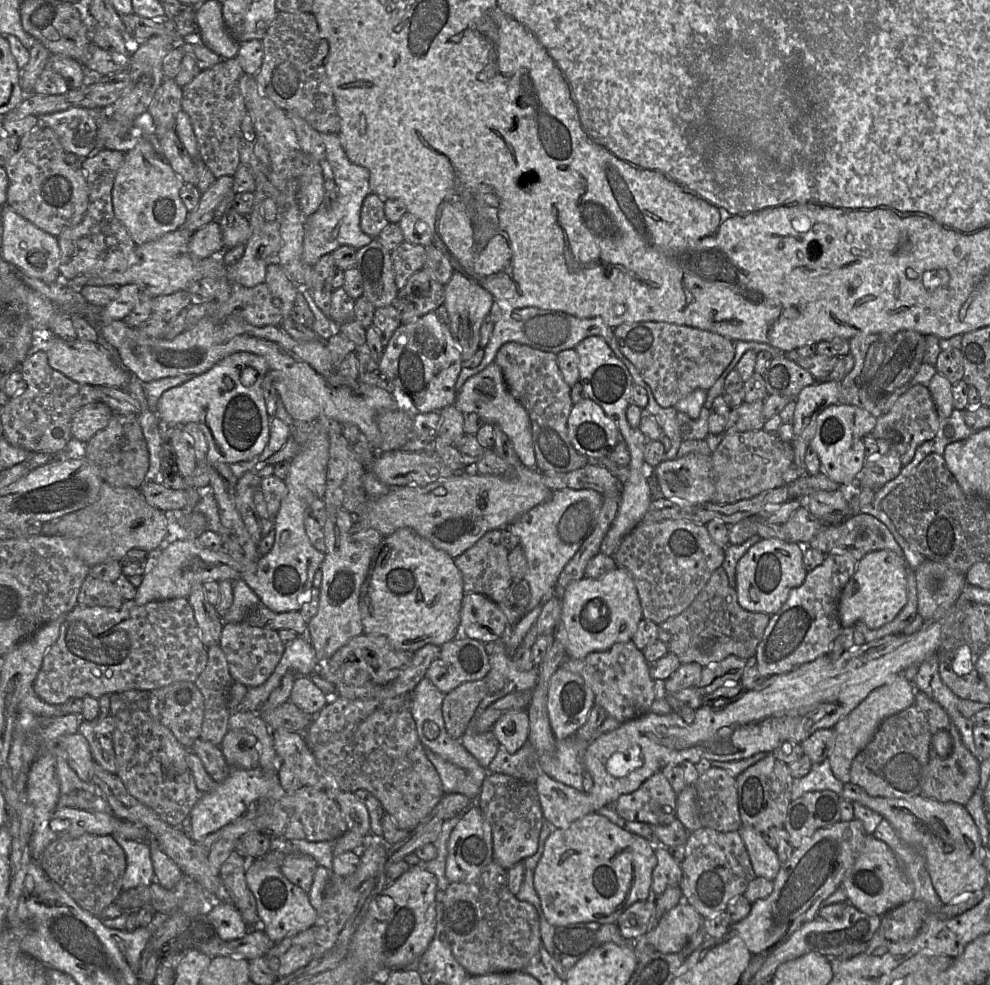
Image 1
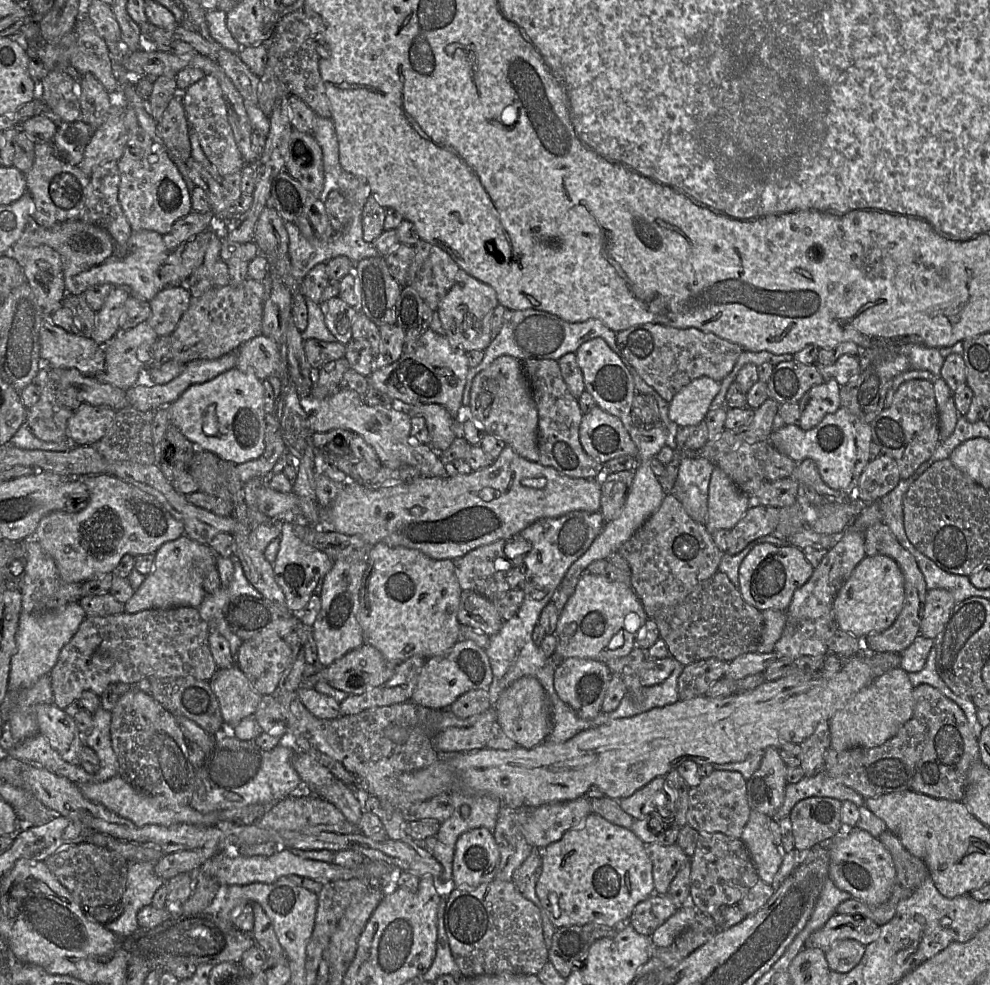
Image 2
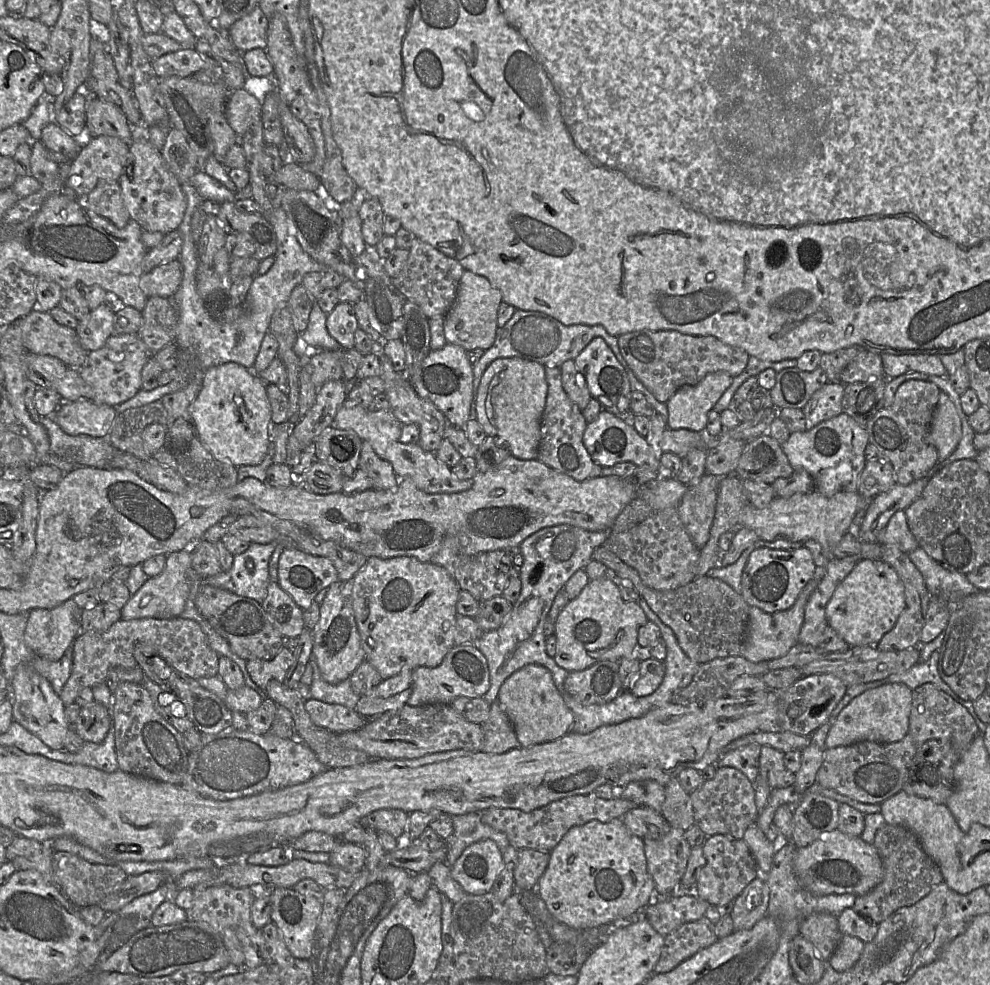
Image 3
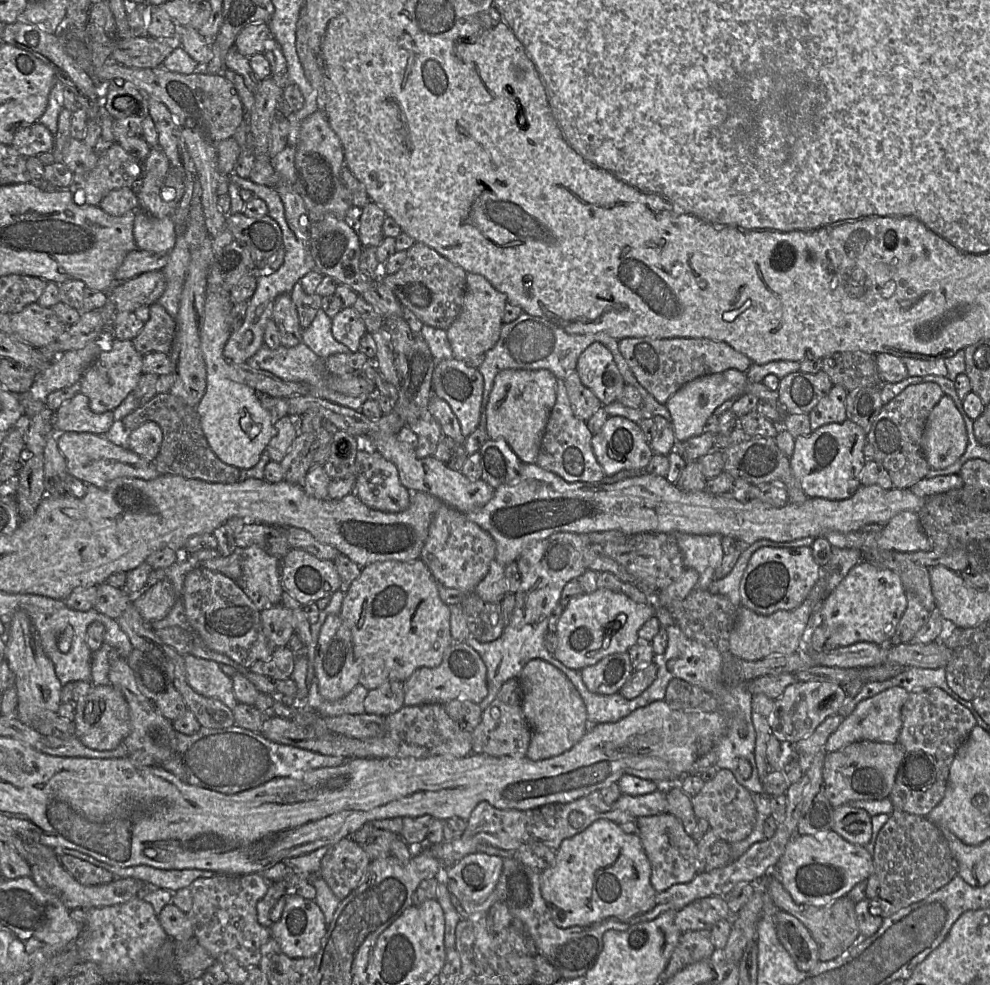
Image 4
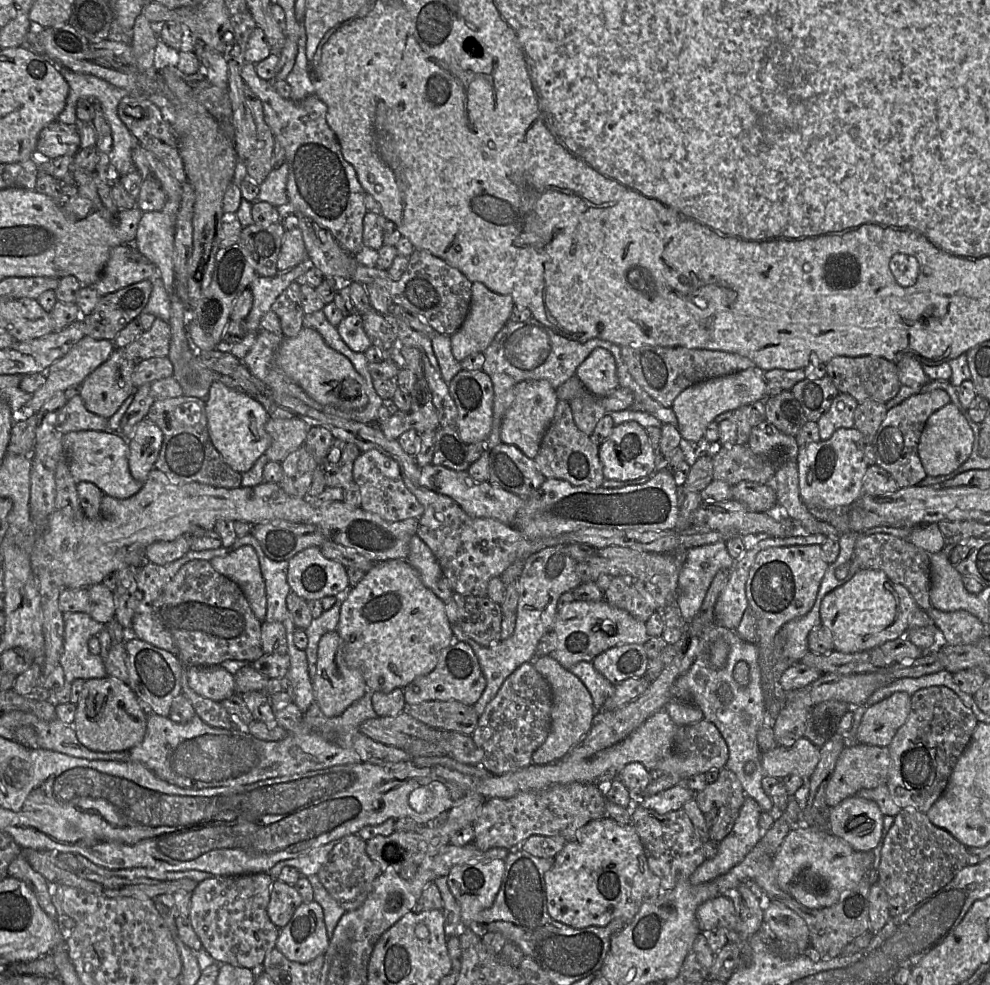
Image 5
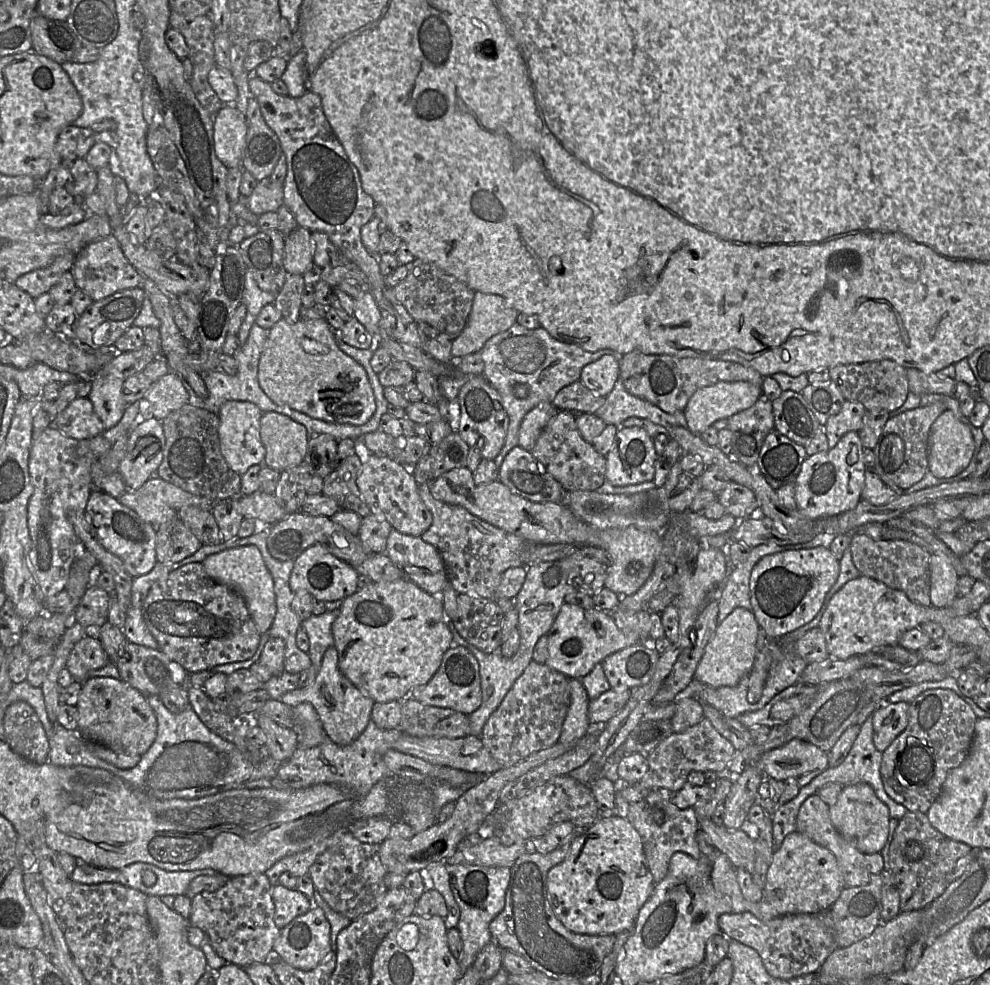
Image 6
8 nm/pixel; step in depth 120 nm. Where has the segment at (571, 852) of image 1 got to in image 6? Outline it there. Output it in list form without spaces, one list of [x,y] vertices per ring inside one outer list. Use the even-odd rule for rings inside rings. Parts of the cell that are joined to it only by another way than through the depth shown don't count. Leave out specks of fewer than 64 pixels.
[[[600,816],[577,835],[564,860],[547,874],[551,908],[570,931],[586,935],[617,935],[634,926],[639,910],[651,896],[655,883],[648,868],[641,836],[627,818]]]

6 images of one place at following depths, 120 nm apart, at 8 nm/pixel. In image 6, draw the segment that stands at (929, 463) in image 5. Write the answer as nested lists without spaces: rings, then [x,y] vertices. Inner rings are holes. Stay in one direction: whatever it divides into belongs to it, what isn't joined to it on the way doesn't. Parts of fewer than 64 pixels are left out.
[[[946,409],[931,426],[927,442],[928,470],[936,478],[949,478],[962,472],[974,452],[971,431]]]

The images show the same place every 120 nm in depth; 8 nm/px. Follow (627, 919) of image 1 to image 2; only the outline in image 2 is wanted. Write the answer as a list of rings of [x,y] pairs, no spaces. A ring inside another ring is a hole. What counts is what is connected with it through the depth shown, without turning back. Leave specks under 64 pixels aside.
[[[653,894],[634,907],[627,922],[639,934],[651,937],[679,908],[670,896]]]

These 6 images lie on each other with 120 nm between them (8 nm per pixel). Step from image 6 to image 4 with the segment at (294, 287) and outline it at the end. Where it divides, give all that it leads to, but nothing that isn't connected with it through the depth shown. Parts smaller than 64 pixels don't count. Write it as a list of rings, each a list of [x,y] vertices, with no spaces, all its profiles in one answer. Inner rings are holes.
[[[290,293],[281,294],[276,298],[272,319],[279,332],[280,345],[294,347],[301,342],[304,329],[299,324],[298,312]]]

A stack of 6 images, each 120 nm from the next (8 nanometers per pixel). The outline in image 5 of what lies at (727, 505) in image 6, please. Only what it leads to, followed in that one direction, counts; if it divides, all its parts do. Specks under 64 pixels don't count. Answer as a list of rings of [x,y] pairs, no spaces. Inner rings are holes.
[[[741,481],[732,486],[732,499],[743,504],[749,511],[772,513],[777,507],[776,491],[772,484]]]

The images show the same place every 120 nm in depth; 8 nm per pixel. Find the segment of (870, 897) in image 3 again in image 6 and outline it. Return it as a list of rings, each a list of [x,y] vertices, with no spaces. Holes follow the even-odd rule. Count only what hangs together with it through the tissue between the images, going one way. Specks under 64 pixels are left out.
[[[907,811],[899,820],[889,846],[889,865],[900,895],[900,912],[922,910],[938,898],[948,887],[948,875],[955,867],[956,862],[971,850],[972,848],[967,844],[954,841],[936,830],[930,824],[927,814]]]

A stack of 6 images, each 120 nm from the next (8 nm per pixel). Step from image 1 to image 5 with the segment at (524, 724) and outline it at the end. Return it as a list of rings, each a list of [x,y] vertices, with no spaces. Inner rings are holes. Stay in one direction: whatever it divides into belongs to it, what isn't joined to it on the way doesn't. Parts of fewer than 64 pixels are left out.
[[[551,655],[535,658],[535,669],[547,680],[552,691],[551,728],[544,743],[532,754],[534,764],[549,764],[564,758],[591,728],[597,710],[583,682]]]

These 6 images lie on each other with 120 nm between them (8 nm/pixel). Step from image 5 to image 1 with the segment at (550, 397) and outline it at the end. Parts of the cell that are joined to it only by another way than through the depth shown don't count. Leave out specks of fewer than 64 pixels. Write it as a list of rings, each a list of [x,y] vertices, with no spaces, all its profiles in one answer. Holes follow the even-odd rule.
[[[493,362],[470,377],[457,393],[454,406],[464,415],[476,413],[486,423],[498,425],[510,439],[521,462],[528,468],[536,468],[529,415],[509,392],[499,365]]]

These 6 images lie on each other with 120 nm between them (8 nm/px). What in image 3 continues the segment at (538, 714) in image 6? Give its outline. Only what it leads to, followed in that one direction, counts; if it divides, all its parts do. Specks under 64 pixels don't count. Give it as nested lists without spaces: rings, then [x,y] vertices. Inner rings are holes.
[[[497,698],[490,705],[489,716],[481,726],[484,734],[482,751],[502,754],[521,747],[514,728]]]

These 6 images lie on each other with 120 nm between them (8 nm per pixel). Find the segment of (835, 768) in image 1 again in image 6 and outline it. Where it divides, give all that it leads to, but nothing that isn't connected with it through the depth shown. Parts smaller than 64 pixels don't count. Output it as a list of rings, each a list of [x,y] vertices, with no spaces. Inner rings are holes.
[[[907,702],[885,703],[871,715],[873,742],[880,752],[906,728],[909,705]]]

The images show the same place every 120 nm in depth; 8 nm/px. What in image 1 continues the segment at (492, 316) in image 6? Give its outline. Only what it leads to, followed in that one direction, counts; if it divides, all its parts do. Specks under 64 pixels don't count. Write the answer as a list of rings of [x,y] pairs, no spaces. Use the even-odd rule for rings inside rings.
[[[459,271],[444,285],[444,303],[449,315],[449,330],[461,351],[462,362],[469,360],[480,348],[480,328],[489,316],[494,298],[489,291]]]

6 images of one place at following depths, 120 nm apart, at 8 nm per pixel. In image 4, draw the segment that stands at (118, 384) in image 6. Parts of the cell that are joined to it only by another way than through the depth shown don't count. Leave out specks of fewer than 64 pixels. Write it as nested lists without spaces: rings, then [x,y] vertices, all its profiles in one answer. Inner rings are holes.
[[[105,340],[104,350],[86,369],[77,385],[78,392],[88,397],[90,409],[95,413],[116,409],[133,392],[143,374],[143,356],[137,352],[132,340]]]

